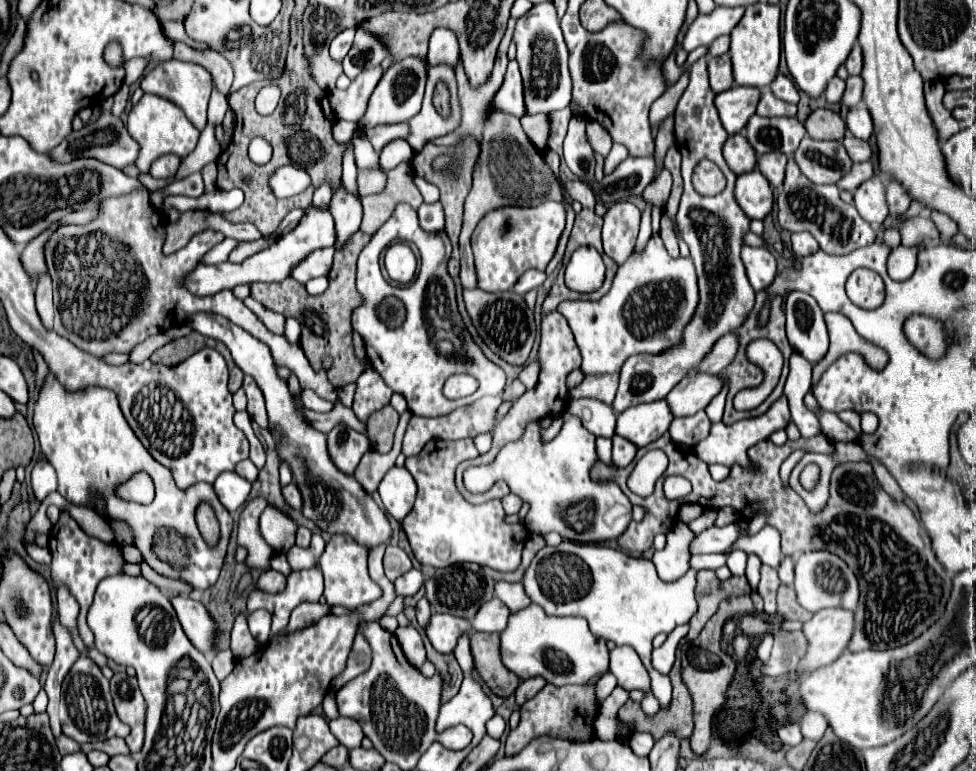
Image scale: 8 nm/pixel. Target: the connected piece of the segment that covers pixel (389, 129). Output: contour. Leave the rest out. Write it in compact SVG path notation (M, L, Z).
M403 122L403 124L385 124L385 126L375 126L375 128L367 128L365 130L369 142L373 144L375 152L381 152L391 140L397 140L397 138L407 138L409 136L409 124Z

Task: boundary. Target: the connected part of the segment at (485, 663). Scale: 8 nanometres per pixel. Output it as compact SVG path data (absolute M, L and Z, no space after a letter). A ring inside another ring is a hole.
M471 632L471 654L475 670L493 694L507 698L515 692L519 678L509 672L499 658L499 634Z

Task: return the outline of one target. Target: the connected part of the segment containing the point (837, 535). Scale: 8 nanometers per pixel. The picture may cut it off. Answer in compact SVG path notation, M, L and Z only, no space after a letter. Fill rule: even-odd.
M669 434L661 436L659 440L655 440L653 444L647 444L645 448L639 448L637 452L637 458L625 466L625 468L617 468L611 472L609 466L605 466L603 462L597 462L591 476L595 480L615 480L619 484L619 488L629 496L631 504L635 506L641 506L645 508L645 516L643 516L643 522L631 522L629 528L619 536L619 546L623 550L629 550L629 552L647 552L651 546L653 546L653 538L655 534L659 532L669 532L677 519L677 514L682 503L685 502L699 502L703 508L723 508L723 506L731 506L735 508L741 516L749 516L749 520L763 512L765 514L765 522L773 528L779 530L781 534L781 552L785 556L793 556L793 554L803 554L803 552L809 552L809 550L827 550L827 552L835 552L835 556L841 556L841 560L845 560L845 564L849 564L849 568L853 568L853 574L857 576L857 582L859 582L859 604L857 604L857 610L855 610L855 632L849 640L849 650L851 652L859 652L859 650L887 650L887 648L895 648L895 646L903 646L907 642L911 642L913 638L917 638L921 632L925 632L925 628L929 628L945 610L945 604L947 604L947 598L949 598L949 592L951 592L951 578L945 574L943 566L937 562L933 550L931 550L931 542L929 542L929 536L927 532L923 530L923 526L915 520L913 512L903 504L903 502L897 502L893 500L879 484L877 484L877 478L875 478L875 472L873 472L873 466L871 464L863 464L863 462L849 462L849 464L839 464L835 470L833 470L833 476L831 476L831 484L829 484L829 504L813 514L809 512L807 504L801 500L801 496L797 492L793 492L791 488L783 486L783 480L779 476L779 466L781 462L791 454L791 448L795 450L805 450L805 452L821 452L821 454L829 454L833 452L833 442L825 436L825 434L817 434L813 438L799 438L795 442L787 440L783 446L775 446L773 442L759 442L755 444L753 448L749 448L749 458L757 464L757 470L743 470L739 464L733 464L731 466L731 474L723 480L723 482L715 482L707 470L707 464L702 460L697 460L695 454L687 454L687 452L681 452L679 448L675 448L673 440ZM651 448L661 448L665 450L667 458L669 458L669 466L667 466L667 472L657 480L655 484L655 492L647 498L641 498L637 494L633 494L629 488L627 488L627 478L633 470L633 466L637 464L637 458L641 458L647 450ZM669 474L679 474L683 478L687 478L693 486L691 494L685 496L685 498L679 498L679 501L669 501L663 494L663 480L665 476Z

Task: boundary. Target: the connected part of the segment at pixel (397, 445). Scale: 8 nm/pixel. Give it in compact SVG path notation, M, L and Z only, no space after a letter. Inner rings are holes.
M409 410L399 418L399 426L397 426L395 431L393 448L389 453L379 454L379 452L369 450L369 452L363 454L363 458L361 458L361 462L359 462L359 466L357 466L357 470L355 470L353 476L355 476L355 480L359 480L359 484L369 494L373 494L377 490L377 486L379 486L377 482L385 476L387 468L391 468L396 463L396 459L401 453L402 441L409 418L411 418ZM365 464L367 464L367 470L365 470ZM369 482L373 482L373 484L369 484Z

